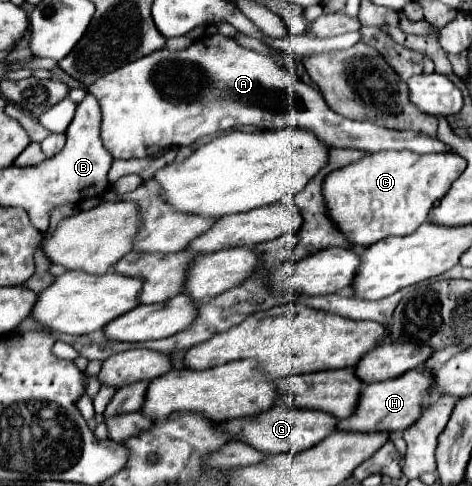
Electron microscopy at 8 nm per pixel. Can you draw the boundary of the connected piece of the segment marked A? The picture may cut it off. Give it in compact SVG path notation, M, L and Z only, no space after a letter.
M221 34L203 36L185 50L157 50L101 76L87 92L99 100L103 110L101 138L105 148L113 158L123 160L153 156L169 146L189 146L197 138L239 126L275 130L289 124L313 128L333 148L359 148L369 154L381 150L449 152L449 146L439 138L413 130L389 130L335 114L319 90L293 78L269 56L243 48Z

